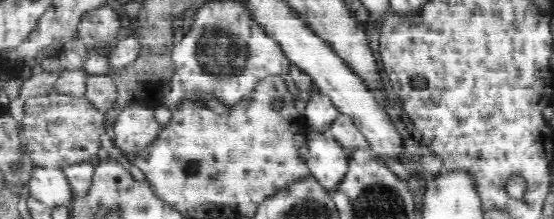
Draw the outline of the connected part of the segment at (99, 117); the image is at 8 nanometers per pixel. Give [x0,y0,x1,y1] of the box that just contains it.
[23,90,109,169]

